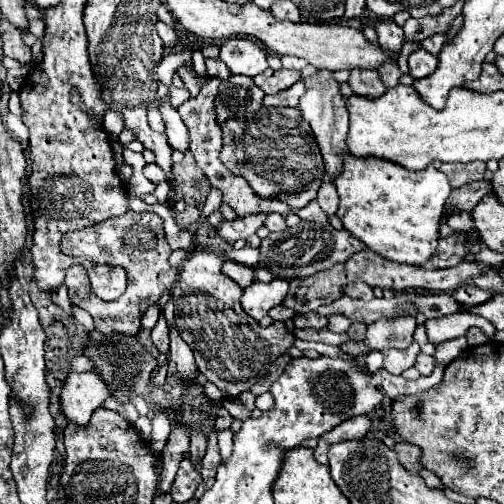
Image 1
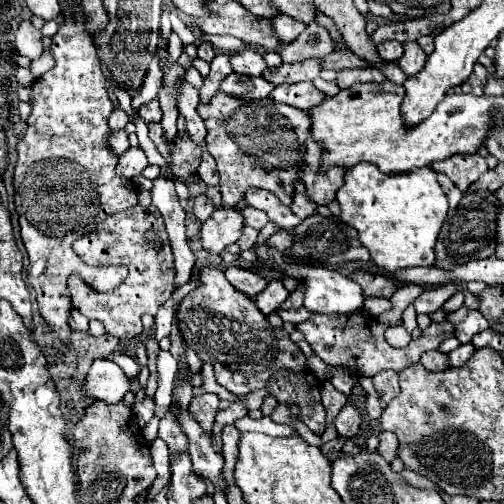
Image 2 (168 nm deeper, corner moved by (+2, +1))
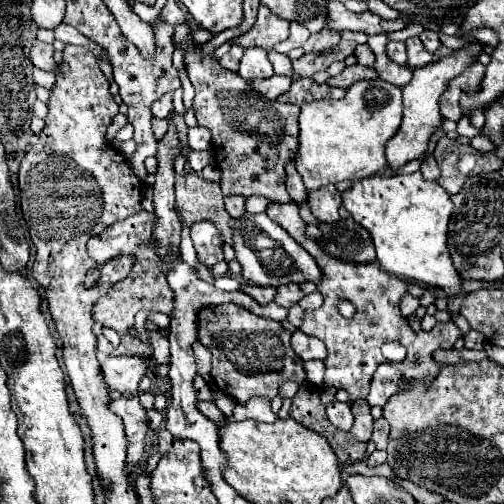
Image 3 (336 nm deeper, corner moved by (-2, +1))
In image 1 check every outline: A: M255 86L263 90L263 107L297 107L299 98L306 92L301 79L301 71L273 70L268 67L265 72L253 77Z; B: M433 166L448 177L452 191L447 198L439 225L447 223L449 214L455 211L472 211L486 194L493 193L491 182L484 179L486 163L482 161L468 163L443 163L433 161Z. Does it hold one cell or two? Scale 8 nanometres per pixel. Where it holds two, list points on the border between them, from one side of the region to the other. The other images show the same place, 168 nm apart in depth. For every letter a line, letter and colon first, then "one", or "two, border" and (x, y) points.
A: two, border (301, 80), (276, 93), (265, 95)
B: two, border (483, 179), (470, 181), (453, 189)

